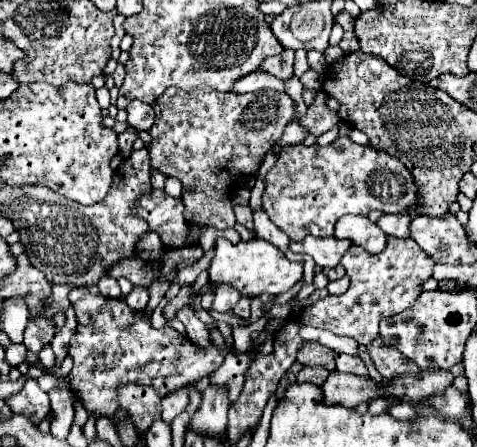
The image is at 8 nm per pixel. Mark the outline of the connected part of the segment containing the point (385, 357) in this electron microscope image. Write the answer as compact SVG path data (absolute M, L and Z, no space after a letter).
M376 338L368 346L368 352L370 352L370 358L376 364L376 370L384 378L394 378L394 376L400 376L400 374L416 374L416 372L420 372L420 368L412 360L404 358L396 348L384 344L382 338Z

